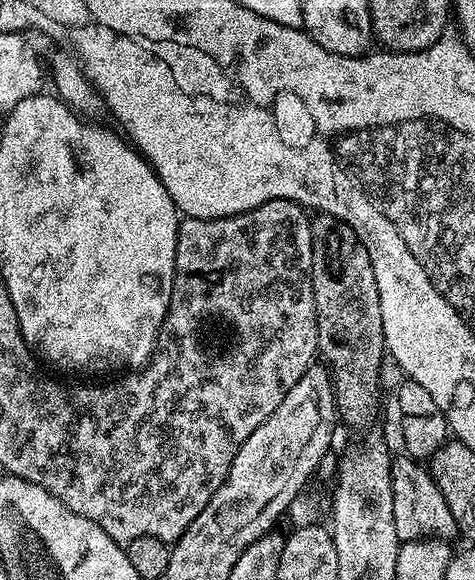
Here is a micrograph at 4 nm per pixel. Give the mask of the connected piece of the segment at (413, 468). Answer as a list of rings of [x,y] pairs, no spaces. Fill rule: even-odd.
[[[406,454],[396,455],[391,462],[393,478],[393,526],[397,526],[397,538],[401,541],[437,539],[454,541],[459,527],[445,502],[445,494],[435,485],[430,471]]]

